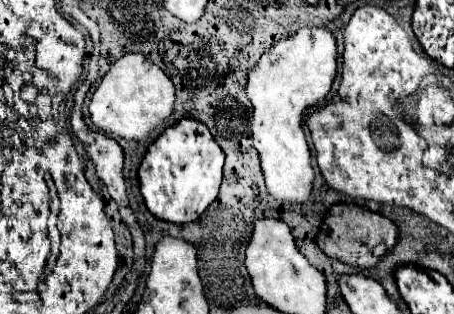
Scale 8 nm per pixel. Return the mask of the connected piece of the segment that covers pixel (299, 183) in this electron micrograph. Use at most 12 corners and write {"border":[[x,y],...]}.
{"border":[[324,27],[280,39],[248,73],[266,189],[302,203],[302,115],[336,77]]}

